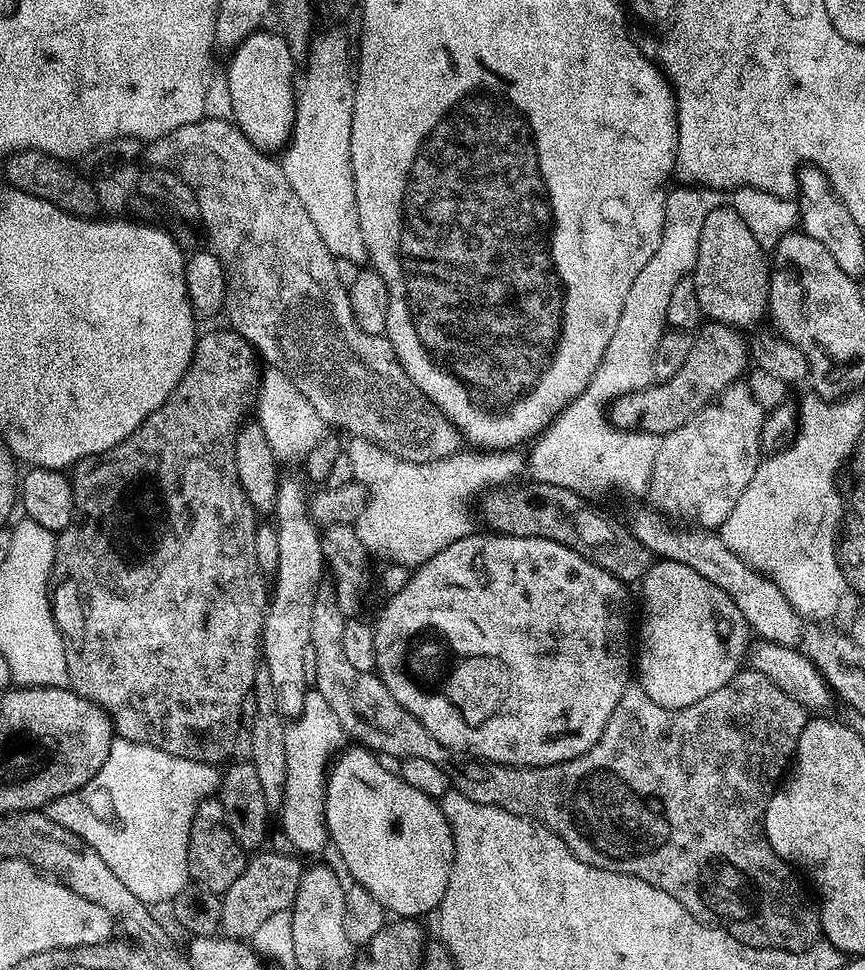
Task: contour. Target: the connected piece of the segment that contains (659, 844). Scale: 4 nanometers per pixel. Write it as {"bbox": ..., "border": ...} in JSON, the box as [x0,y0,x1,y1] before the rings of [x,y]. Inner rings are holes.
{"bbox":[448,671,821,952],"border":[[[738,671],[728,684],[706,695],[701,701],[682,709],[667,709],[666,706],[660,706],[647,697],[644,689],[639,686],[629,686],[626,694],[618,698],[618,706],[614,706],[614,714],[610,714],[610,722],[606,722],[602,738],[594,742],[594,746],[590,746],[586,754],[578,754],[578,758],[573,760],[551,764],[545,768],[509,768],[506,764],[489,764],[475,758],[460,758],[457,759],[460,761],[456,765],[448,768],[448,777],[452,779],[453,789],[470,798],[470,802],[498,806],[507,812],[545,824],[550,831],[558,834],[558,838],[562,838],[562,842],[566,842],[568,850],[582,862],[602,870],[625,872],[634,878],[650,882],[650,886],[670,894],[670,898],[677,900],[697,920],[725,929],[731,936],[752,948],[805,952],[821,939],[820,909],[817,901],[813,897],[811,900],[807,890],[800,885],[793,865],[782,859],[764,837],[764,808],[768,797],[774,795],[793,763],[796,747],[802,730],[808,725],[810,712],[794,698],[790,698],[790,694],[778,690],[778,686],[774,686],[774,682],[770,682],[770,678],[766,678],[761,672],[747,671]]]}

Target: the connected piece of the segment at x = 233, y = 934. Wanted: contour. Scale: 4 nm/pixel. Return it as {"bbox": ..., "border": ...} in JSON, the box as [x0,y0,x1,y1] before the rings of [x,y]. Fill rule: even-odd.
{"bbox":[218,851,302,940],"border":[[[257,851],[249,859],[244,873],[236,879],[234,886],[230,886],[222,893],[218,928],[230,940],[251,938],[270,914],[291,909],[296,897],[302,864],[295,860],[295,855],[279,856],[276,852],[264,851]]]}

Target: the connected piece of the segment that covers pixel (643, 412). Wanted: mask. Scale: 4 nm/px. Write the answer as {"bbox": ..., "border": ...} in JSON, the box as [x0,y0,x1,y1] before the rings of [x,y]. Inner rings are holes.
{"bbox":[610,323,750,434],"border":[[[705,323],[695,333],[690,354],[686,357],[686,366],[682,366],[674,378],[661,380],[640,392],[620,397],[610,408],[612,423],[625,430],[639,426],[643,431],[657,434],[673,432],[685,424],[691,416],[707,408],[745,375],[750,364],[750,344],[747,339],[744,341],[740,332],[743,331],[728,323]]]}

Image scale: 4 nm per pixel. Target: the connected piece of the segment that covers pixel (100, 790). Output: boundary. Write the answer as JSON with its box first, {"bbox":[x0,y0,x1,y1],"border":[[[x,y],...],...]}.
{"bbox":[46,739,221,906],"border":[[[113,739],[110,754],[102,762],[102,770],[78,790],[54,798],[46,805],[50,819],[73,831],[89,848],[98,852],[115,877],[147,906],[167,905],[190,883],[188,874],[188,839],[194,814],[204,800],[215,797],[220,787],[221,773],[213,765],[194,762],[166,754],[149,744]]]}

